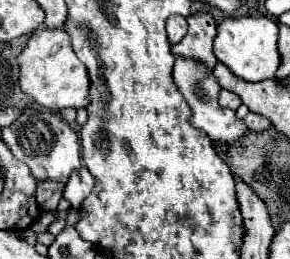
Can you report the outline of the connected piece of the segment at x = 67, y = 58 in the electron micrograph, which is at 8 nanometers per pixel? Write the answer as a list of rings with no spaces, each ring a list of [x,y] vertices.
[[[37,28],[27,40],[25,48],[17,54],[19,86],[33,102],[49,110],[61,108],[85,108],[89,96],[89,78],[85,66],[71,50],[69,36],[63,30]]]

